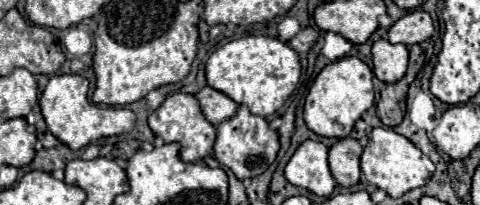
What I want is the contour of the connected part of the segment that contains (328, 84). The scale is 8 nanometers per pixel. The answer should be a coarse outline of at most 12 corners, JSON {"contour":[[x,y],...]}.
{"contour":[[354,55],[324,65],[304,105],[322,137],[350,135],[374,105],[372,69]]}

